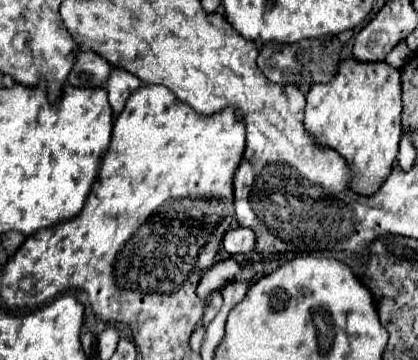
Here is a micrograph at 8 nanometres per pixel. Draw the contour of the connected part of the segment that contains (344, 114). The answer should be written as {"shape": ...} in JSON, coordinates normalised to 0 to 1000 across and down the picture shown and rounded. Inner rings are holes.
{"shape":[[[821,164],[801,214],[787,231],[754,231],[734,258],[730,347],[758,397],[787,403],[811,419],[844,475],[844,531],[892,542],[916,497],[931,486],[940,447],[955,425],[959,386],[959,197],[921,169],[873,175],[854,164]]]}

